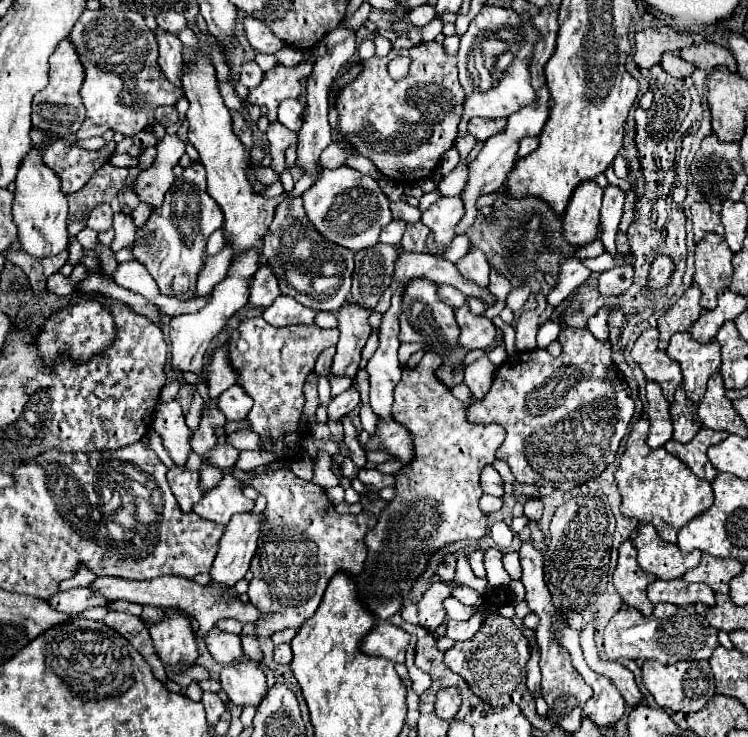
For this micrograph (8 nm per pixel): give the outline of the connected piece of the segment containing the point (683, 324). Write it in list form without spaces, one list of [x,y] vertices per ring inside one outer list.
[[[691,285],[679,299],[677,303],[657,321],[657,329],[659,329],[659,347],[667,349],[669,339],[673,333],[677,331],[687,331],[701,315],[701,289],[697,285]]]

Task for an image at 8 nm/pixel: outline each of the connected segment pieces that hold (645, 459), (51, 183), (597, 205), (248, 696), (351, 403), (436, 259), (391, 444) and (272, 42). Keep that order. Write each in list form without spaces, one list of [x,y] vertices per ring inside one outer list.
[[[641,417],[633,431],[629,433],[625,453],[621,455],[615,481],[621,495],[621,513],[627,517],[635,517],[641,523],[649,523],[657,529],[663,541],[675,543],[677,531],[689,523],[693,517],[707,511],[713,503],[713,491],[709,481],[701,481],[693,475],[693,471],[679,459],[661,449],[649,449],[647,445],[649,419]]]
[[[45,135],[47,141],[41,147],[31,147],[27,157],[23,157],[17,173],[17,189],[15,189],[15,203],[13,203],[13,219],[19,229],[19,241],[23,251],[33,257],[49,257],[57,255],[67,247],[67,199],[61,191],[61,179],[53,169],[43,163],[43,151],[55,135]]]
[[[583,181],[569,199],[565,209],[565,239],[573,245],[587,245],[597,237],[599,209],[601,209],[603,189],[597,181]]]
[[[239,661],[235,665],[223,667],[221,687],[227,693],[229,701],[233,701],[241,709],[245,705],[257,707],[267,693],[265,673],[255,661]]]
[[[355,389],[343,391],[341,395],[333,397],[333,401],[329,403],[329,407],[327,407],[329,419],[331,419],[331,421],[341,421],[341,419],[343,419],[345,415],[349,415],[359,403],[361,403],[359,391],[355,391]]]
[[[401,249],[401,257],[397,257],[397,269],[393,271],[393,287],[395,285],[407,285],[415,277],[427,277],[435,281],[437,285],[451,285],[463,291],[467,297],[481,297],[489,305],[495,303],[495,297],[489,291],[479,289],[473,285],[473,281],[465,279],[453,263],[439,255],[431,255],[427,251],[423,253],[409,253],[407,249]]]
[[[379,419],[377,437],[371,437],[371,441],[367,443],[367,449],[379,449],[379,451],[385,449],[391,455],[399,457],[403,463],[409,463],[413,459],[413,437],[397,421]]]
[[[245,17],[243,19],[245,35],[251,43],[251,47],[257,53],[277,53],[283,47],[283,41],[279,41],[269,27],[263,25],[263,21],[257,21],[255,17]]]

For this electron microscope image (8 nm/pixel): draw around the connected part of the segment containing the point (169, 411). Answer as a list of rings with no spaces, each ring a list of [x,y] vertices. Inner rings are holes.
[[[171,401],[171,403],[157,407],[151,427],[163,439],[163,447],[169,451],[169,457],[177,465],[183,465],[191,451],[191,447],[189,447],[191,429],[185,425],[185,417],[181,413],[179,403]]]

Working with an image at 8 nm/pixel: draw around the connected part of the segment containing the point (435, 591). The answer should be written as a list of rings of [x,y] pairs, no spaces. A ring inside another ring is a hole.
[[[454,580],[449,583],[433,583],[425,592],[419,603],[419,623],[427,631],[433,633],[445,621],[446,611],[443,601],[458,586]]]

